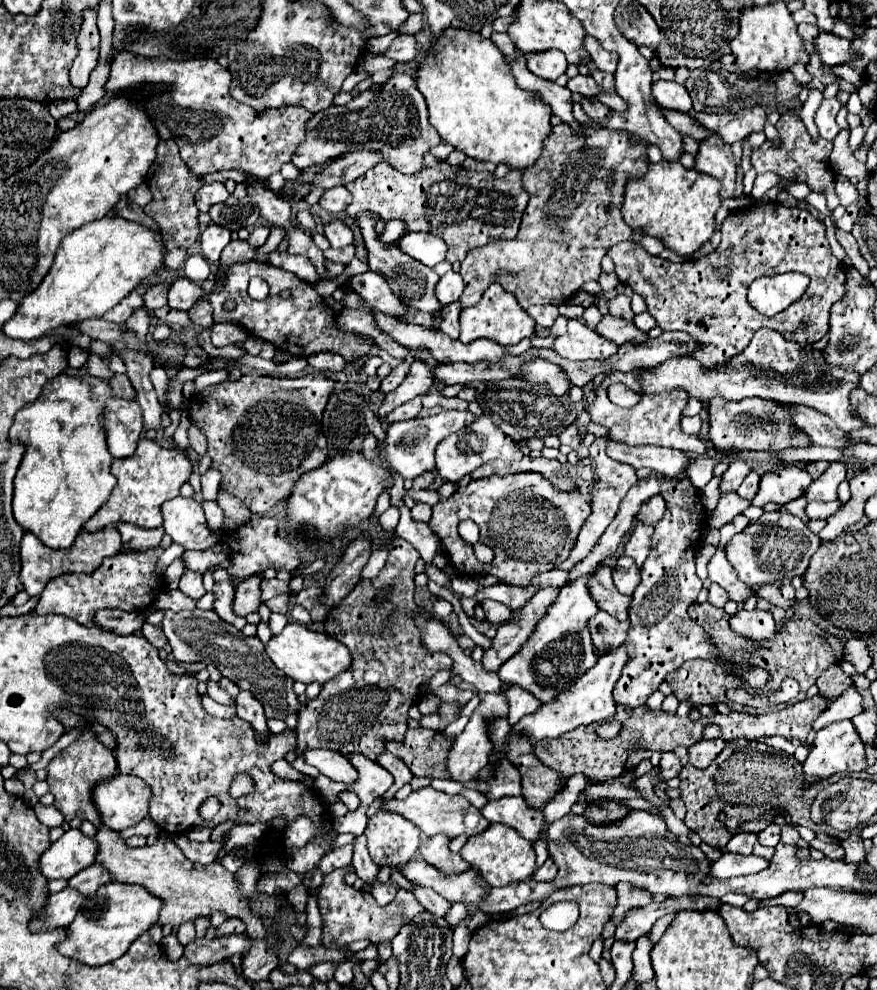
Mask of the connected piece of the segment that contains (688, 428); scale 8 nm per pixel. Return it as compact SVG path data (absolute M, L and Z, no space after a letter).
M698 415L696 417L682 417L680 419L680 429L684 433L688 433L688 435L698 435L700 427L702 427L702 421L700 421Z

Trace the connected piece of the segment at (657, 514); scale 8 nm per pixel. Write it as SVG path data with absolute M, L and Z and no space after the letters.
M660 495L648 499L646 503L642 503L636 519L648 523L648 525L656 525L656 521L660 521L660 517L664 515L664 499Z

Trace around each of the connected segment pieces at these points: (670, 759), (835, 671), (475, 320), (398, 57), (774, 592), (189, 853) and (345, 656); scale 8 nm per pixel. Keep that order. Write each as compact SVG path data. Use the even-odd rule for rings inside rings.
M668 751L668 753L662 753L662 759L660 759L658 769L660 769L660 773L658 773L658 777L654 777L652 787L656 787L660 781L668 781L668 779L676 777L680 773L682 765L680 765L680 759L676 759L672 751Z
M832 665L816 679L816 685L820 689L820 695L826 697L828 703L832 703L838 695L842 695L852 685L852 679L838 665Z
M492 283L476 305L462 309L458 339L462 343L472 343L476 339L490 339L500 345L516 345L524 337L534 335L534 327L536 327L534 319L518 305L516 297L512 297L510 293L504 293L504 289L498 283Z
M398 35L398 37L392 41L390 49L388 49L386 53L382 53L382 55L386 55L388 59L392 59L392 61L396 61L396 63L412 61L412 59L418 55L416 39L414 39L412 35Z
M764 585L764 587L760 587L756 591L756 595L762 597L762 599L766 599L766 601L770 601L770 603L774 603L774 605L778 605L778 607L782 607L782 609L790 609L790 607L796 607L798 605L798 601L794 601L794 599L792 601L784 599L780 595L780 589L776 585Z
M180 835L176 839L176 845L182 849L182 853L192 861L192 863L200 863L200 865L210 865L216 861L218 851L224 849L222 841L206 841L206 843L198 843L198 841L190 841L188 837Z
M288 621L288 625L282 629L282 633L270 637L270 641L266 643L266 653L280 671L284 671L290 679L302 681L306 685L312 681L318 681L324 685L334 675L346 671L352 663L352 657L350 657L346 645L342 645L334 637L328 637L326 633L312 631L306 625L296 623L296 621Z

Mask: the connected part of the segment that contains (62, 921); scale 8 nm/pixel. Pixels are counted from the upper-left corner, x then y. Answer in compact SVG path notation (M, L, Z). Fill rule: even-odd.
M66 887L64 891L50 895L46 909L42 909L42 913L34 921L30 921L30 929L42 931L42 929L66 927L74 921L82 903L84 903L84 895L80 895L72 887Z

